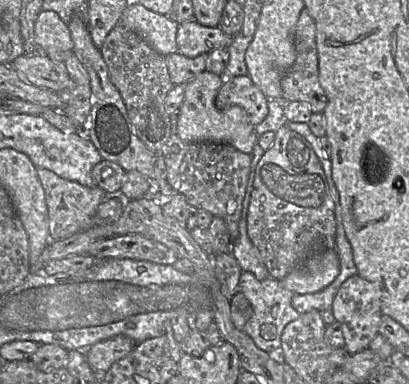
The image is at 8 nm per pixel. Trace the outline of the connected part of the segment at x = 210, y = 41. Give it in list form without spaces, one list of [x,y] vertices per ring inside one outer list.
[[[196,20],[179,24],[176,43],[178,53],[194,58],[201,54],[209,54],[220,48],[228,48],[233,36],[224,33],[219,27],[208,27]]]

